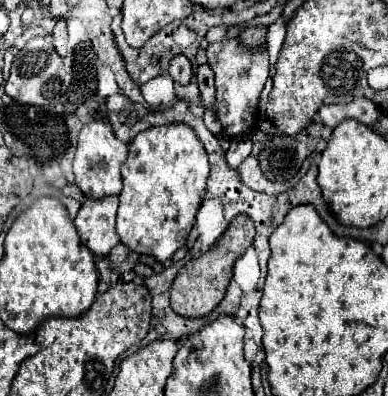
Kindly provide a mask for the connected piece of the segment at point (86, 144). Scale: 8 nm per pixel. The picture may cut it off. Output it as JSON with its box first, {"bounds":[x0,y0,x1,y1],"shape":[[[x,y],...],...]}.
{"bounds":[73,122,127,200],"shape":[[[91,122],[79,132],[79,146],[73,160],[73,174],[77,188],[91,200],[105,196],[119,196],[123,190],[119,168],[127,158],[127,144],[119,142],[113,134],[113,128],[105,122]]]}

